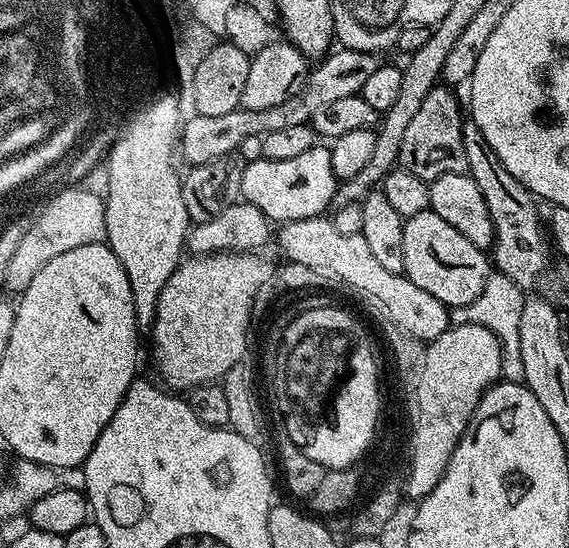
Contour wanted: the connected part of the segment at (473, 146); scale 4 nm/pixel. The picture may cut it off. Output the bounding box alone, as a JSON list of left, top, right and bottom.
[463,121,551,289]

